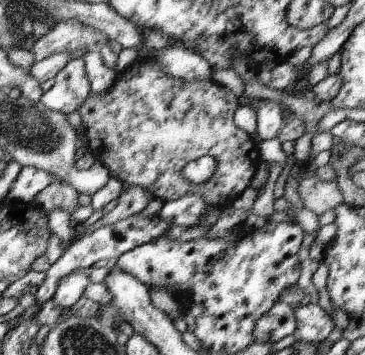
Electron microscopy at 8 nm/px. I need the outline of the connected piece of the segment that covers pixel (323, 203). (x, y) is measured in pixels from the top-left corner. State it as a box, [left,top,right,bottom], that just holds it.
[299,177,343,217]

